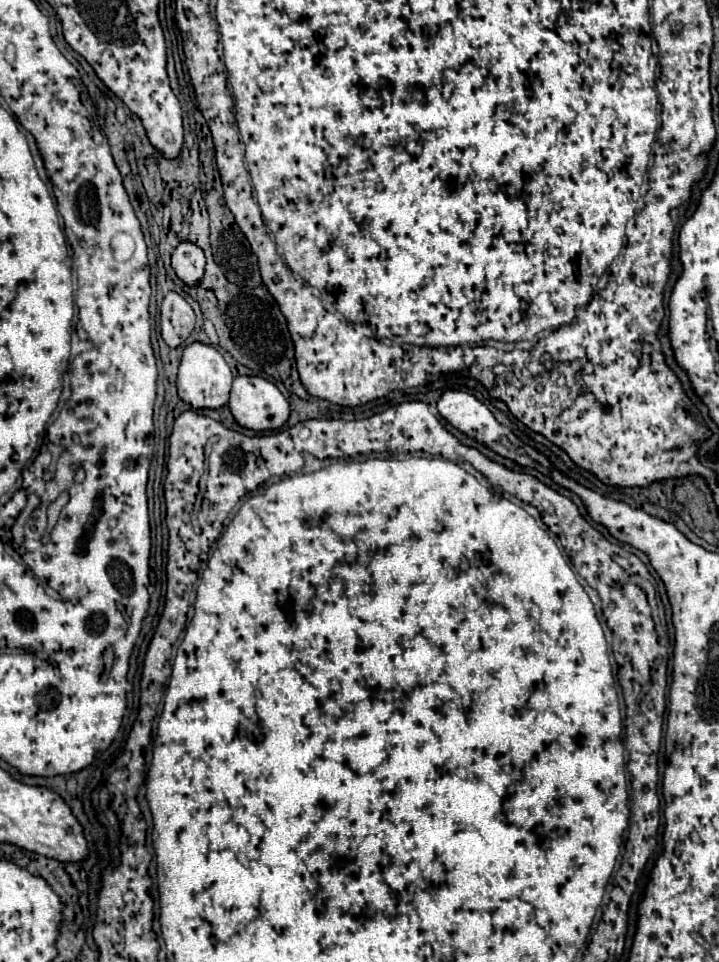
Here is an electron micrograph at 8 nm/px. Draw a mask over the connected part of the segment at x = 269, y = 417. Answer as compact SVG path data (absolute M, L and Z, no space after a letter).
M236 376L228 406L240 426L256 432L284 426L290 414L282 392L260 376Z

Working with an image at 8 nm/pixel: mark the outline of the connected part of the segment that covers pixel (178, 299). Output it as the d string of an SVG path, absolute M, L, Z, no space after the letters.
M168 292L160 306L160 332L168 346L180 346L188 334L194 330L194 310L192 306L178 294Z

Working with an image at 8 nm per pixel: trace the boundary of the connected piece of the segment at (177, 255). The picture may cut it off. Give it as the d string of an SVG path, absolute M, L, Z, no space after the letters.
M182 242L172 254L172 266L180 280L186 284L198 284L204 274L204 252L190 242Z

